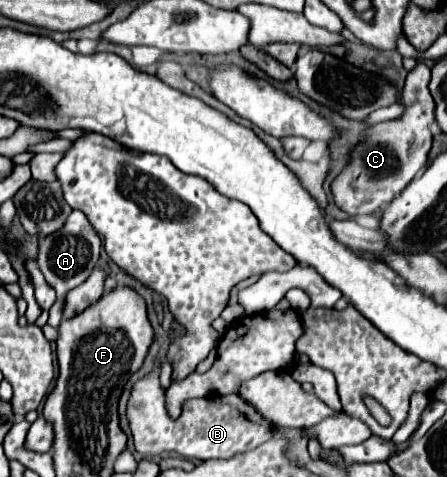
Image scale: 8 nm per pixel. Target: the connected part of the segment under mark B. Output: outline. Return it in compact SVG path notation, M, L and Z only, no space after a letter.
M159 365L133 385L127 415L131 433L135 437L135 449L145 457L155 457L161 451L175 451L191 461L229 459L235 453L255 449L271 437L271 423L267 423L239 395L185 401L179 419L173 421L165 411L165 389L159 385Z

